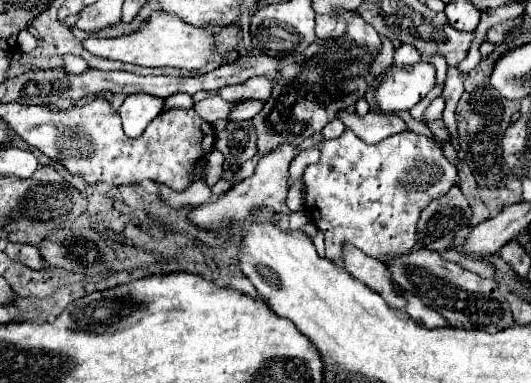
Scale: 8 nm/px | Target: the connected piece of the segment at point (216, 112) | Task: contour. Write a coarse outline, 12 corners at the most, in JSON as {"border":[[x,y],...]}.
{"border":[[219,95],[195,103],[195,111],[207,121],[227,119],[233,105]]}

